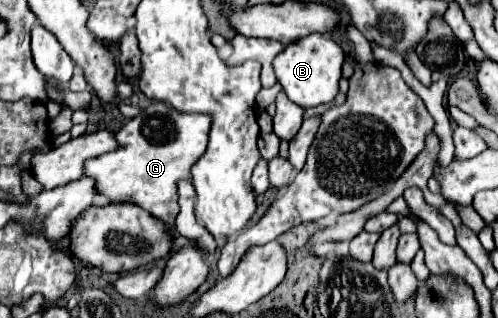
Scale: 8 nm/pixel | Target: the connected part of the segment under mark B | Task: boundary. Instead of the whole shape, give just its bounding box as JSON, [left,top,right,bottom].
[274,34,346,108]

